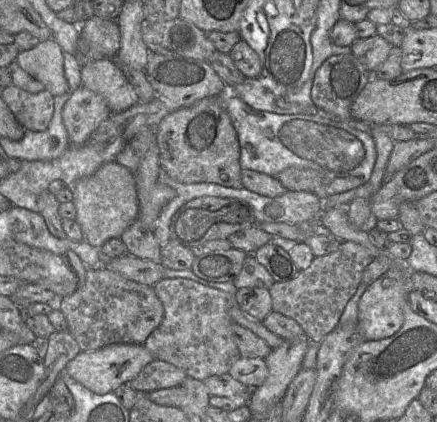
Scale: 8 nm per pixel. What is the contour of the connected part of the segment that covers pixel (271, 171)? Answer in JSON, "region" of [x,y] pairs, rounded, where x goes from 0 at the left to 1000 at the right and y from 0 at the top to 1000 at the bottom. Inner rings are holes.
{"region":[[[526,213],[497,230],[522,265],[542,313],[551,400],[581,403],[622,419],[632,419],[659,396],[719,400],[751,424],[751,464],[794,455],[844,429],[863,377],[858,336],[844,310],[819,308],[803,299],[799,287],[783,287],[764,273],[746,273],[737,265],[723,273],[657,273],[588,263],[529,223]]]}

